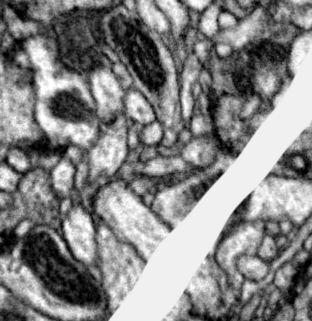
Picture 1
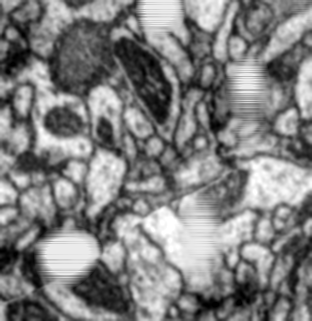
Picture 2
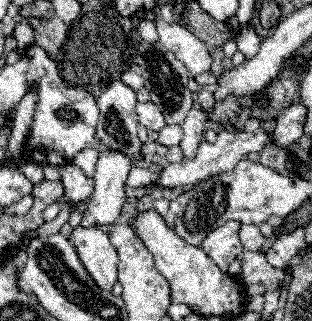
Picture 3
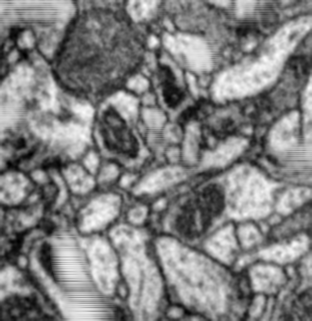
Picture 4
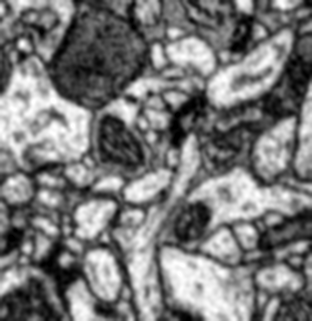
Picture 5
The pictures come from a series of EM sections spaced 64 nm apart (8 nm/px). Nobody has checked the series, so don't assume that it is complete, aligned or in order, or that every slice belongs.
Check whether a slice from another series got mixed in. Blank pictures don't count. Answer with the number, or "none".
none

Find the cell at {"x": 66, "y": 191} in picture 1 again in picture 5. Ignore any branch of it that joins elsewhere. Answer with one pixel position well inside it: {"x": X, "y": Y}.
{"x": 79, "y": 177}

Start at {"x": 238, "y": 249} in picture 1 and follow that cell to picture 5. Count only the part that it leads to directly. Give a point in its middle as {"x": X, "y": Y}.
{"x": 222, "y": 246}

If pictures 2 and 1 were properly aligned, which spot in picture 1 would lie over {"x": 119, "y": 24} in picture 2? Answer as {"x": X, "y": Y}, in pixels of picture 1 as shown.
{"x": 120, "y": 10}

